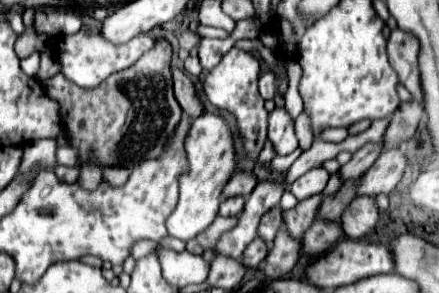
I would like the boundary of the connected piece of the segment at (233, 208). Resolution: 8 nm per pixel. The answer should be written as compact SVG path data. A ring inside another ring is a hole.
M228 197L220 203L220 215L230 217L230 215L240 215L244 209L244 197Z

